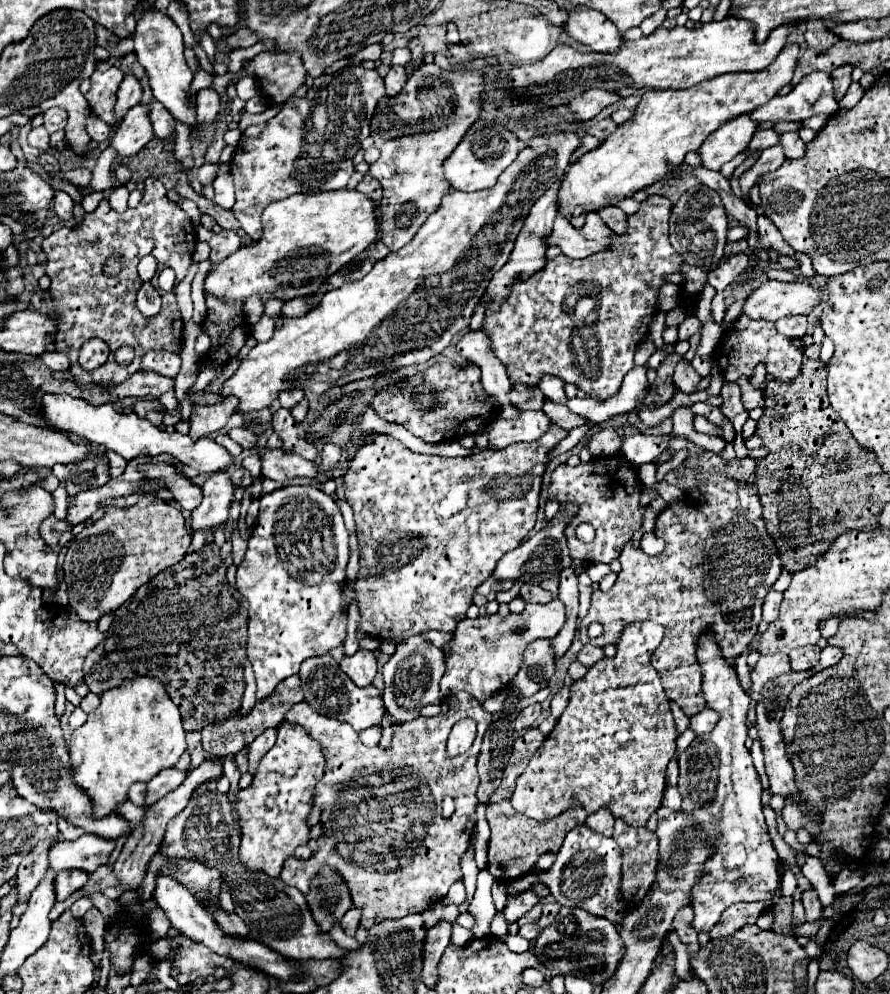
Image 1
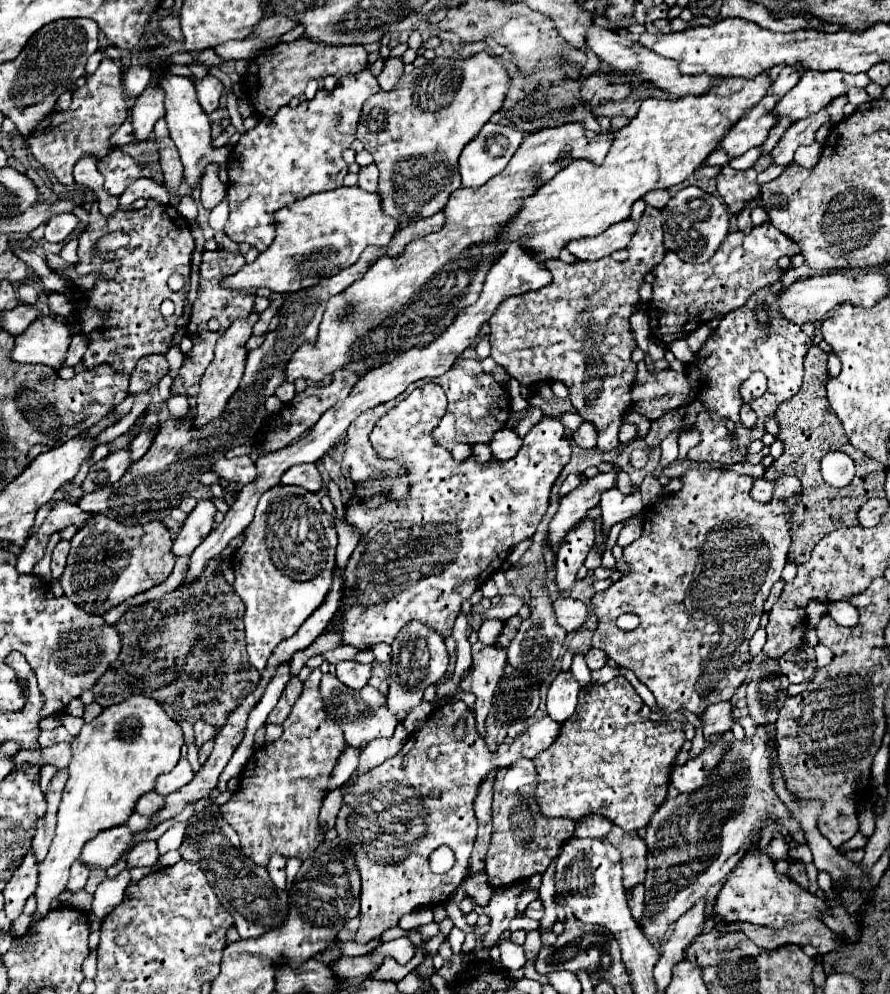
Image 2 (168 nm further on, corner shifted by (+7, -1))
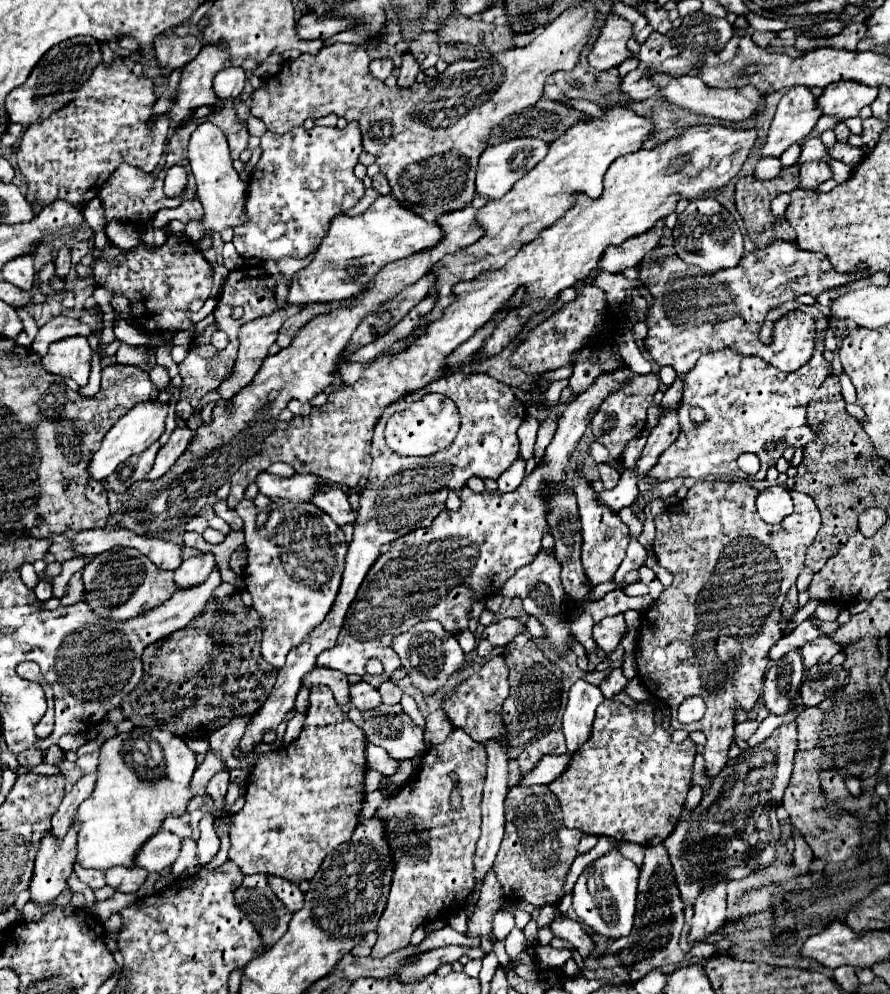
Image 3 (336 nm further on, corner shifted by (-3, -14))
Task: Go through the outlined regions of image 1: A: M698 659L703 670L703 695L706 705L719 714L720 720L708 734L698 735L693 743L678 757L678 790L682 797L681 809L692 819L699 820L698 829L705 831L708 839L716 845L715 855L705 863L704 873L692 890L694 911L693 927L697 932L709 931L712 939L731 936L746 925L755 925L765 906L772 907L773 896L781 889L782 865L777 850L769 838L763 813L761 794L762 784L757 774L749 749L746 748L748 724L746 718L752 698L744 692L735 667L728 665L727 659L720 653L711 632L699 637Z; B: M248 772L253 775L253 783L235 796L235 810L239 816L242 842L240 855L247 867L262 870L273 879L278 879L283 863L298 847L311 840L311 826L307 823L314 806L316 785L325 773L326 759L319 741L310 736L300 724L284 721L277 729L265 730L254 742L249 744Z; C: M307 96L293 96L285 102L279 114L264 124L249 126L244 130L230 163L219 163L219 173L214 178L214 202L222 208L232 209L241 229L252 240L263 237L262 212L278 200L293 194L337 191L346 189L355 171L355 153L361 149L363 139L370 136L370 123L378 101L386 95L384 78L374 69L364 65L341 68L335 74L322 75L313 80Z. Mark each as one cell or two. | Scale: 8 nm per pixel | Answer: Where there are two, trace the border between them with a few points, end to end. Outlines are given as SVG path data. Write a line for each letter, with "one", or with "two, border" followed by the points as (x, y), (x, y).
A: two, border (758, 902), (740, 901), (732, 904), (709, 931)
B: two, border (277, 729), (274, 743), (258, 761), (254, 775)
C: two, border (230, 163), (229, 172), (232, 177), (235, 197), (232, 209)

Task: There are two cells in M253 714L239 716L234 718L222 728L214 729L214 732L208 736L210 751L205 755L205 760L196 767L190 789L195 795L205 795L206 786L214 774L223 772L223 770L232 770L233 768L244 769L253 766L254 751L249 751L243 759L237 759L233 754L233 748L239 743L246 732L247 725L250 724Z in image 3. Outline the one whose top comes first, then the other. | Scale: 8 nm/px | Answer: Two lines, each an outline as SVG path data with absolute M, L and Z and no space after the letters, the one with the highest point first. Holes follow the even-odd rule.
M253 714L239 716L234 718L222 728L214 729L214 732L208 736L208 742L210 748L214 752L218 752L218 755L225 761L228 770L233 768L244 769L251 768L253 766L254 751L249 751L243 759L237 759L233 754L233 748L239 743L243 737L243 733L246 732L247 725L250 724Z
M210 749L205 755L205 758L206 759L196 767L192 781L190 782L190 789L192 789L192 792L195 792L195 795L199 796L206 794L206 786L214 774L228 770L225 761L218 755L218 752Z

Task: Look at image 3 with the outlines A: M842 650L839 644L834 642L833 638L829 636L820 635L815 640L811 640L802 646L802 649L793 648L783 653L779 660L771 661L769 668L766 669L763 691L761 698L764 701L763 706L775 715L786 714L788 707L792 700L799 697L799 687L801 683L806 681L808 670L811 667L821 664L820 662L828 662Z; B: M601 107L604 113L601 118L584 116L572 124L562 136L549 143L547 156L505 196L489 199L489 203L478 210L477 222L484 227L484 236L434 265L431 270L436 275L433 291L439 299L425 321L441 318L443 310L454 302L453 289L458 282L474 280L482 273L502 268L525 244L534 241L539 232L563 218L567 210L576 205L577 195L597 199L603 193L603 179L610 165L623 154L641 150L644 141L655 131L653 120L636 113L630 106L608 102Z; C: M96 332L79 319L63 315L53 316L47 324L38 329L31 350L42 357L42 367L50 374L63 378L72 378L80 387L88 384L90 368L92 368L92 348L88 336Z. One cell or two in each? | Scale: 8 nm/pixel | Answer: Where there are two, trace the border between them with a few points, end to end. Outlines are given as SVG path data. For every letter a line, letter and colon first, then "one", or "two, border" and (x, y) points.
A: two, border (800, 649), (802, 665), (800, 679), (802, 681)
B: one
C: two, border (86, 338), (82, 335), (71, 335), (57, 339), (48, 347), (43, 357)

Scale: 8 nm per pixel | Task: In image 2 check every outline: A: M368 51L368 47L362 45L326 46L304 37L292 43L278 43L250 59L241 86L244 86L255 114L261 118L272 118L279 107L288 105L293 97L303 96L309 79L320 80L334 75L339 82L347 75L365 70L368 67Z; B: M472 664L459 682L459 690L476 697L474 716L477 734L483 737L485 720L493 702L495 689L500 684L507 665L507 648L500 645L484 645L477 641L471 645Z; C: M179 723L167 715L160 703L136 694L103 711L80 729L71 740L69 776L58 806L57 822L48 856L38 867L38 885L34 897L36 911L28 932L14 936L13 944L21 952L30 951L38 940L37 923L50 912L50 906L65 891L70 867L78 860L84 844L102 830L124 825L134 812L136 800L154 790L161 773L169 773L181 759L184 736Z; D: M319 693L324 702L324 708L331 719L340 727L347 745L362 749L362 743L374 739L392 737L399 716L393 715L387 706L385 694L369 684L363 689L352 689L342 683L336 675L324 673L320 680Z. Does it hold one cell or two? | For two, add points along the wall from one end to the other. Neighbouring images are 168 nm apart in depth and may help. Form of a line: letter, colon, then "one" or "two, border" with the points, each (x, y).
A: one
B: one
C: one
D: one

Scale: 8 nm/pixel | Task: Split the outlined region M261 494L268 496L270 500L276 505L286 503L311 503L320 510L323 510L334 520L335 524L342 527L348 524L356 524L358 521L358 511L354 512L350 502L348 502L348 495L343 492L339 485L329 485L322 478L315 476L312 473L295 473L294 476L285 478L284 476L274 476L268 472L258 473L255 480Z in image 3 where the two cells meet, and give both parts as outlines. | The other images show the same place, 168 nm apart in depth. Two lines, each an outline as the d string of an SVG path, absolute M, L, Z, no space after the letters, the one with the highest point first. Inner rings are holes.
M258 473L255 480L261 494L268 496L276 505L286 503L312 503L311 497L328 483L312 473L295 473L294 476L274 476Z
M339 485L321 486L321 489L315 492L314 497L311 497L311 500L311 504L326 512L340 527L346 524L355 525L358 521L358 511L354 512L348 502L347 493L343 492Z

